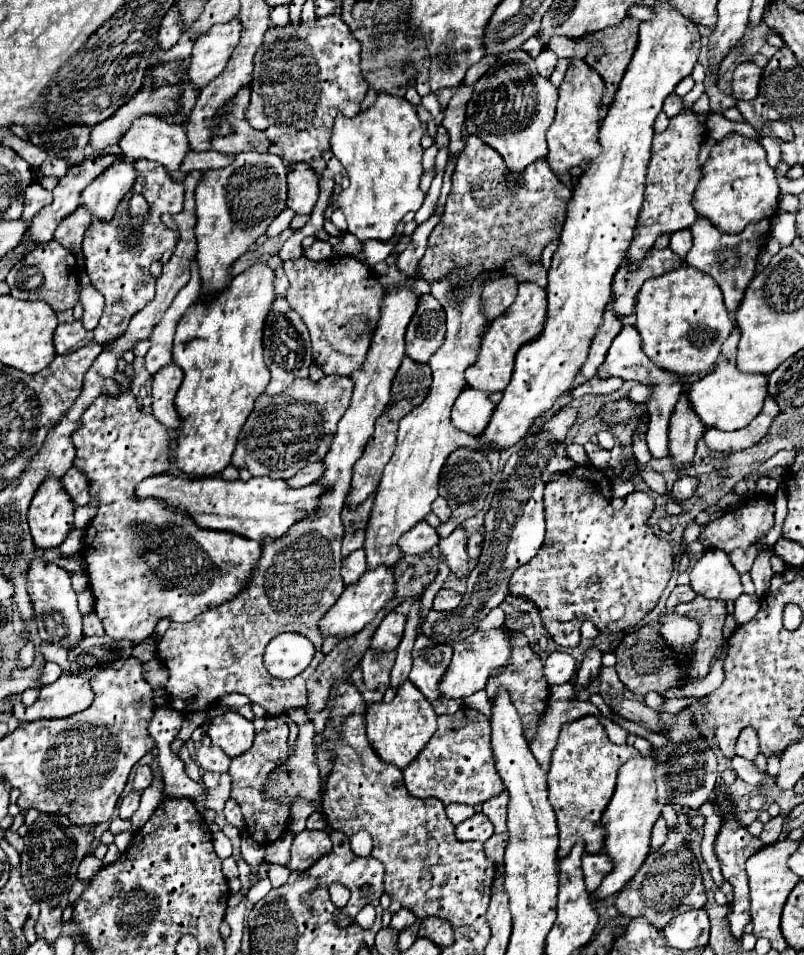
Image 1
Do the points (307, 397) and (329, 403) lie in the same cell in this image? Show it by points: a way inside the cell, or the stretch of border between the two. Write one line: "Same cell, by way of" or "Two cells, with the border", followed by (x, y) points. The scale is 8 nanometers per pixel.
Same cell, by way of (330, 400)

